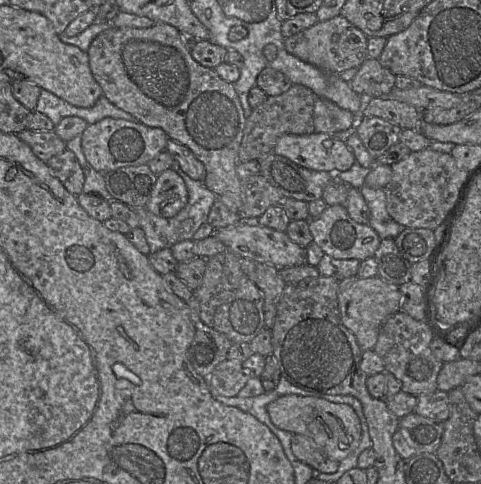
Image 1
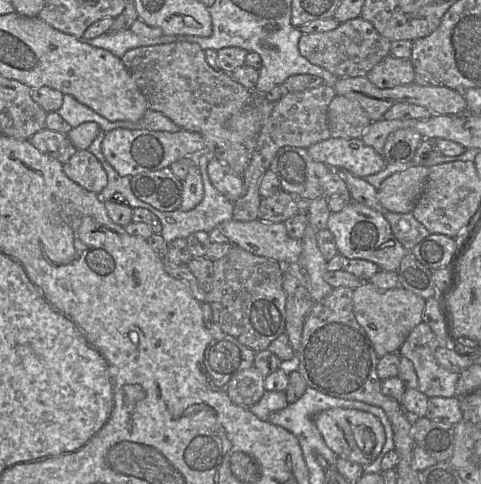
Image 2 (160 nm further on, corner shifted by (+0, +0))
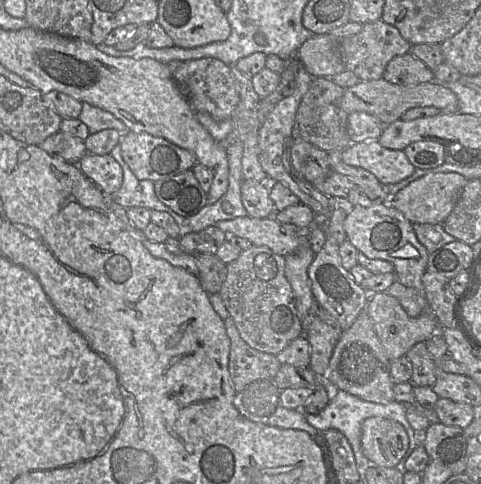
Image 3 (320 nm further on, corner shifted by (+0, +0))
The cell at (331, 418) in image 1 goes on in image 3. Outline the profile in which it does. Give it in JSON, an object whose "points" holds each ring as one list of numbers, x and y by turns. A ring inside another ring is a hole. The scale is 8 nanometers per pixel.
{"points":[[372,417,362,423,361,448,371,466,396,468,406,457,411,441,397,421]]}

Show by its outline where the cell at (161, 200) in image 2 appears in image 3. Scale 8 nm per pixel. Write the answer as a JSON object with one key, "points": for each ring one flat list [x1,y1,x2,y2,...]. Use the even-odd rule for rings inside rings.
{"points":[[191,170,154,181,154,193,161,203,183,217,193,216,208,205,208,194]]}

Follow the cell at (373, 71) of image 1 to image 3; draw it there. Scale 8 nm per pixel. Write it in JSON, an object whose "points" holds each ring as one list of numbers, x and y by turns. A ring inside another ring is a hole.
{"points":[[407,53,387,64,382,79,397,85,414,85,434,81,434,74,421,60]]}

